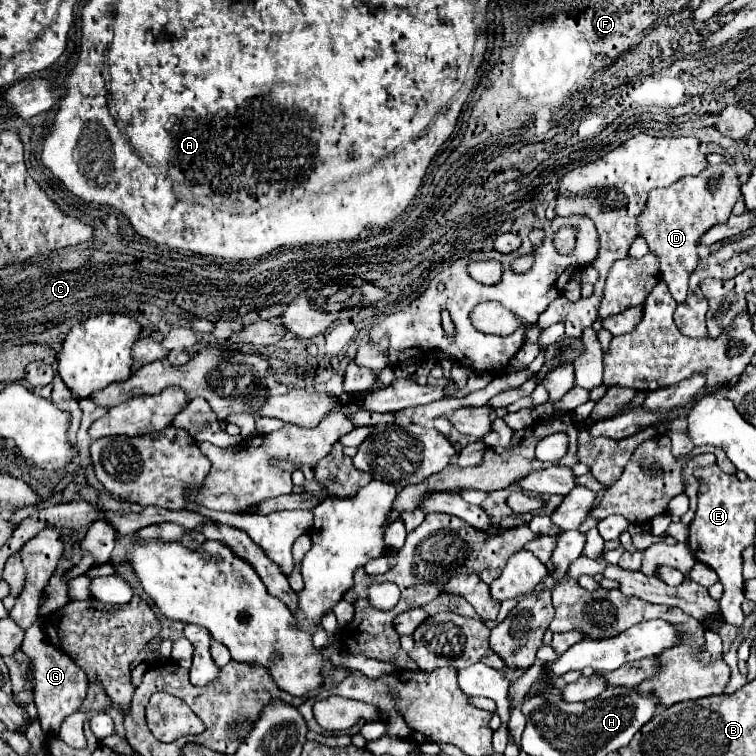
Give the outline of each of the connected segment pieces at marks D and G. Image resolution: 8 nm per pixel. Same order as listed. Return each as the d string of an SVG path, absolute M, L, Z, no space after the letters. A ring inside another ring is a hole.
M729 163L709 165L695 177L683 177L671 187L651 191L647 207L639 219L639 231L641 237L649 243L649 251L659 259L661 281L669 285L669 291L677 303L683 303L687 295L687 279L699 263L699 239L713 225L729 219L739 195L739 179Z
M35 623L31 629L27 629L25 633L25 641L21 645L23 653L27 653L27 657L31 659L33 663L33 694L34 703L36 704L37 711L39 711L39 723L41 723L41 729L47 733L47 735L53 735L59 731L63 719L71 713L75 713L85 695L87 695L87 687L89 687L89 681L87 681L87 675L83 673L83 669L79 669L63 651L59 651L57 647L49 645L43 635L41 635L41 627Z

